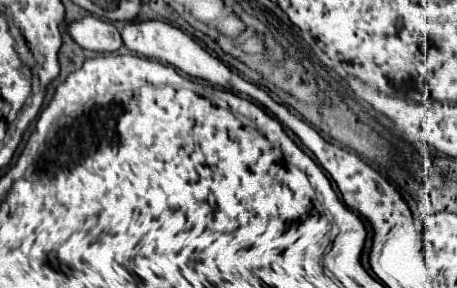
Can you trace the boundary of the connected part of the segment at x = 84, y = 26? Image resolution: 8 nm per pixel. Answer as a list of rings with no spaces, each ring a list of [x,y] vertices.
[[[86,16],[84,20],[72,22],[68,26],[68,32],[86,50],[116,52],[122,46],[122,36],[118,28],[96,16]]]

